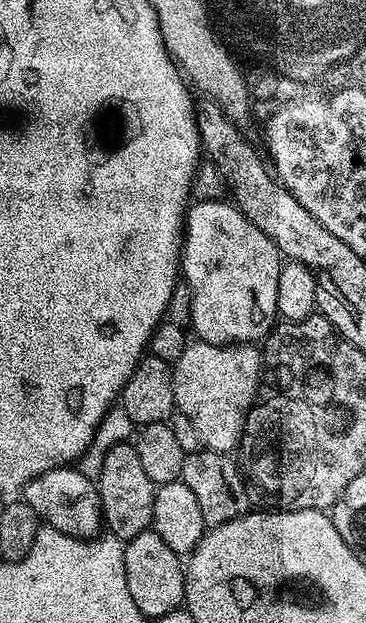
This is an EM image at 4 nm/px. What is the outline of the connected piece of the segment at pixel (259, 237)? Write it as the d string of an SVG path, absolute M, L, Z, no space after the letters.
M230 200L198 201L185 214L185 236L181 254L181 277L192 291L190 328L200 341L214 345L259 343L277 321L277 279L281 254L265 231L257 231Z

